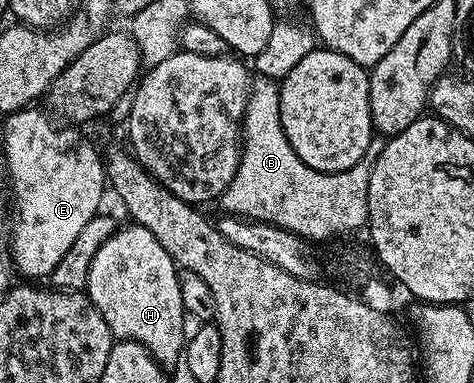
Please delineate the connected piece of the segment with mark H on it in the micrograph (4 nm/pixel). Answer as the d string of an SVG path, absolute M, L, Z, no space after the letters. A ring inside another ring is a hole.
M132 223L131 228L120 227L110 238L101 245L93 256L88 266L88 280L85 294L93 302L93 306L105 318L112 337L116 341L132 340L149 350L149 354L160 366L179 364L183 355L185 341L189 335L189 328L183 325L185 313L181 302L181 286L179 285L180 269L165 254L165 246L149 234L137 223Z

